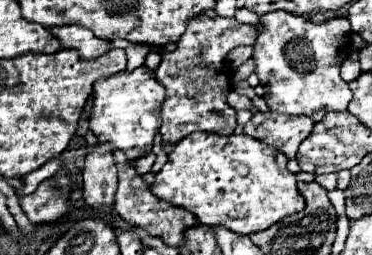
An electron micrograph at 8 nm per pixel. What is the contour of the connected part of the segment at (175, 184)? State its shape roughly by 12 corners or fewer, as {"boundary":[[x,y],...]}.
{"boundary":[[189,134],[149,188],[237,234],[303,210],[285,154]]}

